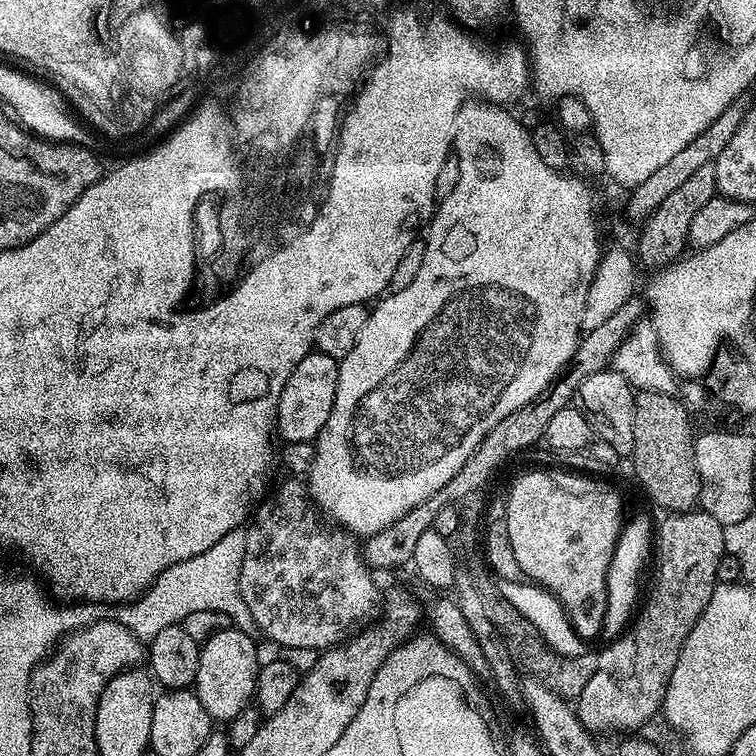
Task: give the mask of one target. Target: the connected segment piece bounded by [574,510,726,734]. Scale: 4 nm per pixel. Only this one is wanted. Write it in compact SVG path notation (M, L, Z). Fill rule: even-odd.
M693 510L690 512L677 512L668 514L663 517L665 520L658 524L658 531L654 536L654 552L658 557L660 555L660 565L656 568L656 585L652 589L647 589L646 595L643 597L642 603L639 605L638 611L635 613L634 619L629 623L628 627L607 645L605 652L599 653L600 665L598 670L594 670L594 678L590 678L590 682L586 682L586 687L582 689L582 694L574 701L576 709L576 717L582 722L582 726L587 728L593 734L601 734L600 732L624 732L620 734L632 734L635 728L640 728L643 724L651 722L655 716L663 709L664 695L668 689L670 682L670 674L674 674L674 666L678 666L678 654L682 654L682 646L686 642L686 638L690 634L690 630L694 630L694 622L698 622L698 618L702 614L702 610L706 610L706 602L710 602L710 598L714 594L718 583L716 575L720 572L720 559L726 556L723 544L723 532L725 525L718 522L718 518L714 518L710 514L706 514L703 510Z

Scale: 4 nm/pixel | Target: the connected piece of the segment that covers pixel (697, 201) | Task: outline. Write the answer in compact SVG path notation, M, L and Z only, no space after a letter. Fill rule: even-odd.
M710 163L699 167L686 182L682 183L682 186L678 187L678 190L674 191L674 194L667 195L666 200L658 206L656 212L643 222L644 233L640 236L639 263L663 266L673 260L679 260L681 256L685 255L686 249L689 247L690 221L694 219L694 214L698 214L698 209L705 202L710 202L710 198L715 195L717 195L716 165Z

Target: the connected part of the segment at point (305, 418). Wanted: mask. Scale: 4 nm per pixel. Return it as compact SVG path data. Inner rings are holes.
M315 350L308 352L306 358L302 358L302 362L298 362L298 366L294 366L290 378L286 378L286 386L282 386L282 394L278 398L274 428L279 439L290 443L315 441L316 437L320 435L322 426L326 426L326 418L330 418L330 410L334 410L334 394L337 386L338 361Z

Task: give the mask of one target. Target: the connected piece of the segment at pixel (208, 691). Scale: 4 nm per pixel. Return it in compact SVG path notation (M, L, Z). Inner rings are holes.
M229 626L218 629L200 644L194 691L202 706L206 706L206 714L210 714L213 721L233 720L243 708L253 703L256 694L256 672L261 666L261 661L256 660L256 642L241 628Z

